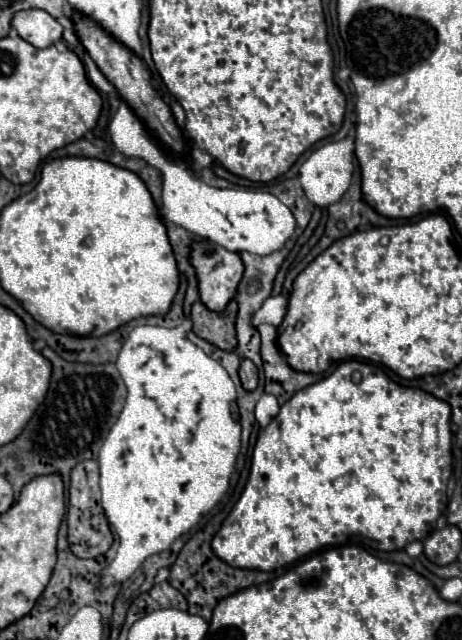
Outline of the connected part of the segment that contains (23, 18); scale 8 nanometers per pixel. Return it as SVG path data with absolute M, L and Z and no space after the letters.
M27 9L15 13L13 29L19 33L19 37L23 37L37 49L55 45L63 39L61 23L41 9Z

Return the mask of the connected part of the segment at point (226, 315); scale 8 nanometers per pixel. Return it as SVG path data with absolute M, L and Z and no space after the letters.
M197 301L191 309L191 321L193 321L193 331L195 335L207 339L215 347L223 351L231 351L237 347L237 337L235 337L235 315L237 309L227 307L221 313L215 313L207 309L201 301Z

